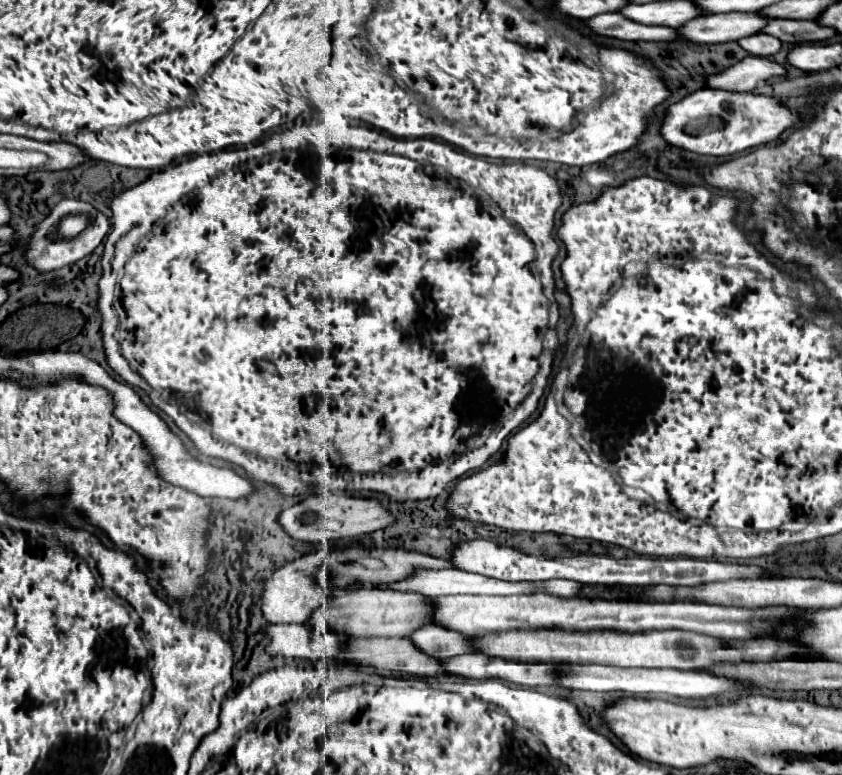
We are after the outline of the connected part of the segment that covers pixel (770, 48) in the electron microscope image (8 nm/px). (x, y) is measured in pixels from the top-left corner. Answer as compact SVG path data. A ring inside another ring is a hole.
M764 33L744 37L738 41L738 45L754 57L770 57L770 55L778 53L778 49L780 49L780 41L776 37L764 35Z

